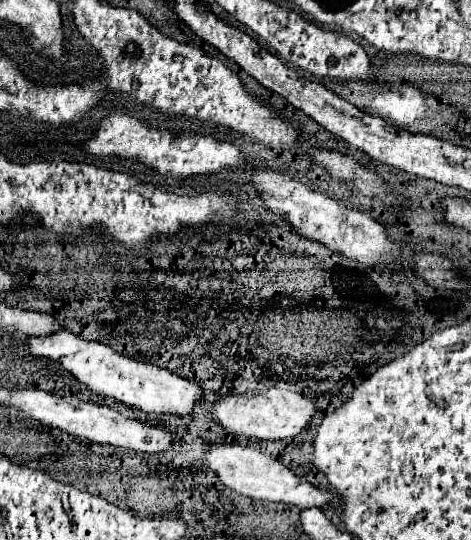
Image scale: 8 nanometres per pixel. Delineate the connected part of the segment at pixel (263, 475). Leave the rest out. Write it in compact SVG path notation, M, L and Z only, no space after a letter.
M209 444L205 454L205 464L223 480L223 484L237 494L243 494L253 500L269 500L269 502L285 502L293 504L301 510L305 508L321 508L331 502L333 494L327 490L319 490L309 484L305 478L297 476L283 462L273 460L259 452L257 448L239 446L239 444Z

